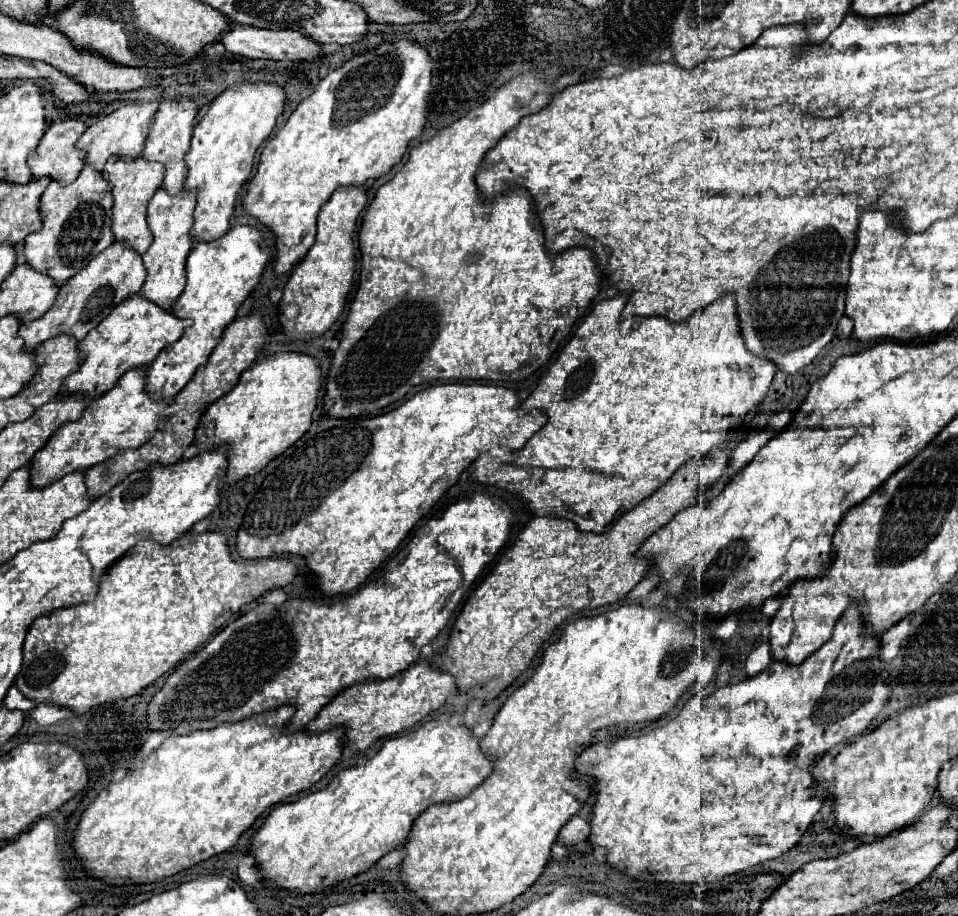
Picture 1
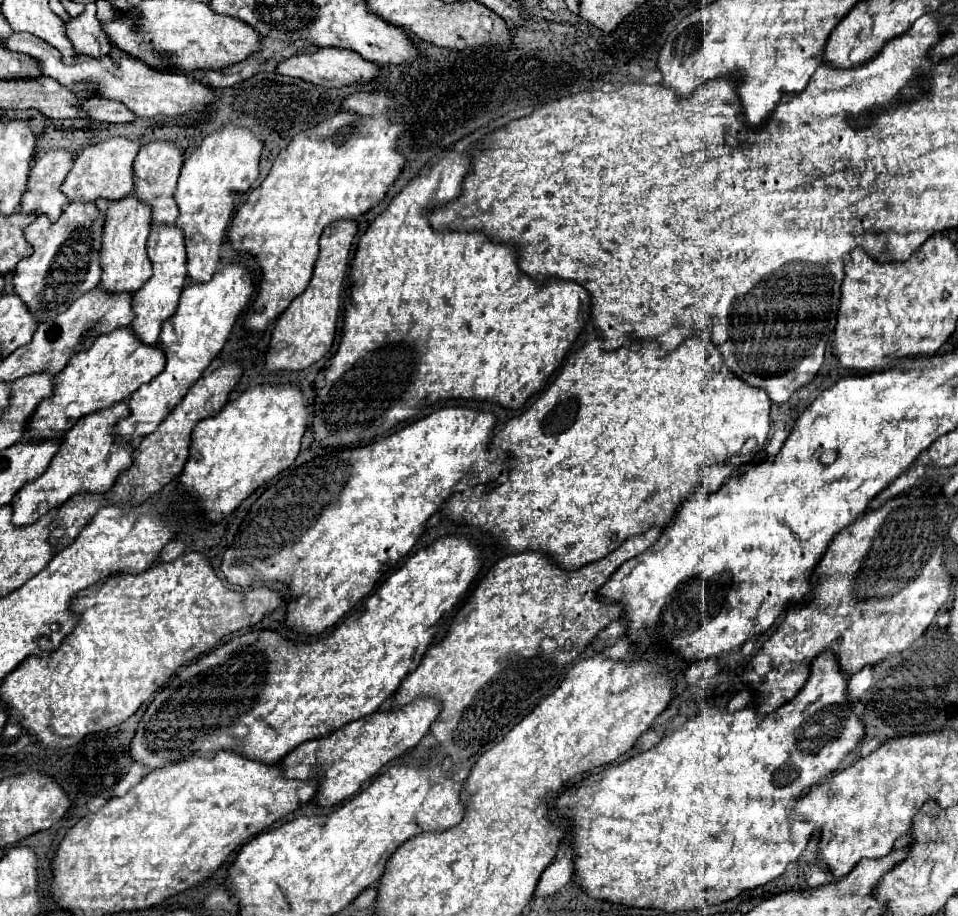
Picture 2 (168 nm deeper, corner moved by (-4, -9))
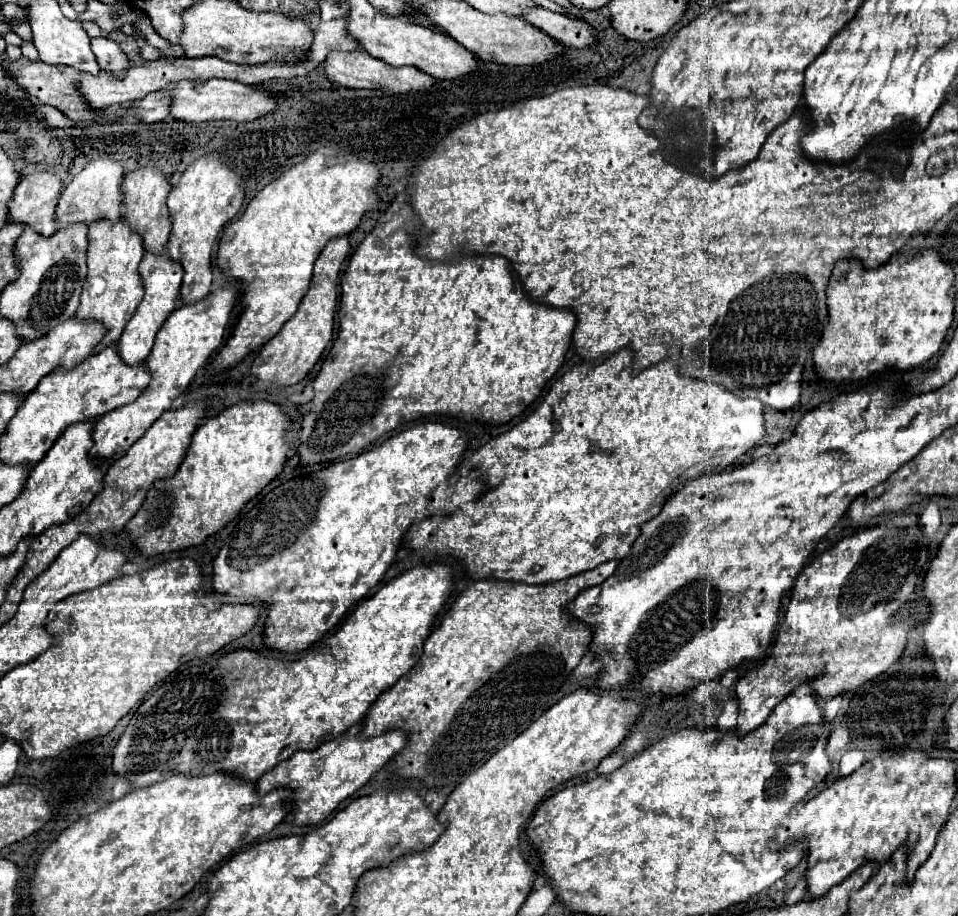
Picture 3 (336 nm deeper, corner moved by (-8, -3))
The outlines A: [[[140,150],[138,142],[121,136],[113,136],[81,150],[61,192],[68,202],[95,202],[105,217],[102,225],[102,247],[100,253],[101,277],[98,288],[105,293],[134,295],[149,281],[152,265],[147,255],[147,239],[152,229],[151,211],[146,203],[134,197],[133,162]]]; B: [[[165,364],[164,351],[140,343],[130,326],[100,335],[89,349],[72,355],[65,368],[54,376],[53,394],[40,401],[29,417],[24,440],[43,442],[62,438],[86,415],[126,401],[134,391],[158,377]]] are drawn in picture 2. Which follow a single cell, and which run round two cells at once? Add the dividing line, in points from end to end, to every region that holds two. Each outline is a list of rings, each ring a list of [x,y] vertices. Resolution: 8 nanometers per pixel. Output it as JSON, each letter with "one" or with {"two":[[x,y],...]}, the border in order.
{"A":{"two":[[132,194],[128,194],[118,200],[98,199],[95,202]]},"B":"one"}

